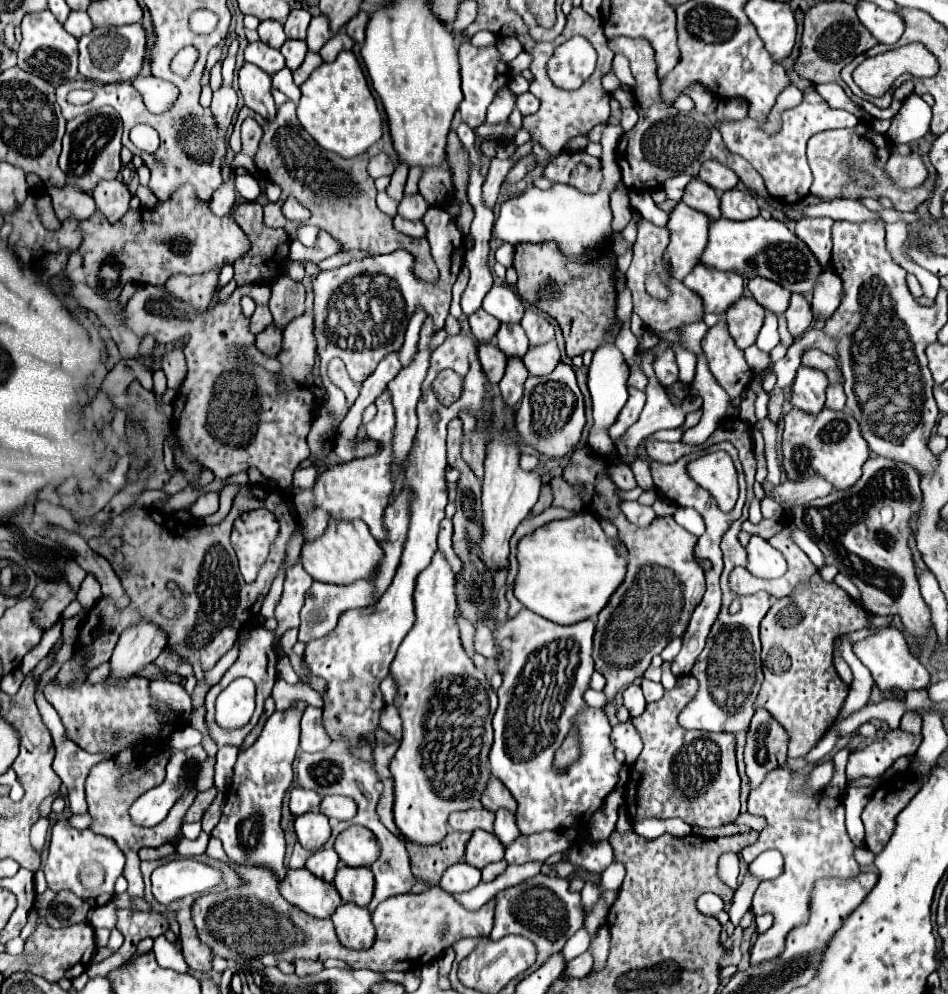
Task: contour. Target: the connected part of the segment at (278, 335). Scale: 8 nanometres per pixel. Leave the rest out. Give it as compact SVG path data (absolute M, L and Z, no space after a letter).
M271 323L265 331L261 331L257 335L255 345L257 345L257 349L261 349L267 355L277 355L283 347L283 331L275 323Z

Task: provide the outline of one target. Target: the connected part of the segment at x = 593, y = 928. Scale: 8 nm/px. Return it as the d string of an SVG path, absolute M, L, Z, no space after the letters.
M601 895L599 901L597 901L597 905L585 917L585 929L587 929L587 933L597 933L599 927L601 927L601 923L605 921L605 915L607 915L607 903L605 903L605 899Z

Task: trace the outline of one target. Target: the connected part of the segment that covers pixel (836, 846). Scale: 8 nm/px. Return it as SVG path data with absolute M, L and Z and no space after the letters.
M789 765L779 767L767 775L761 787L753 789L749 795L749 813L763 817L767 825L759 833L759 841L743 849L743 861L751 863L759 853L767 849L781 851L785 859L785 871L771 881L761 881L753 897L753 913L771 913L775 917L773 927L757 937L751 953L751 963L761 963L763 959L773 959L785 947L785 937L795 927L807 919L809 891L815 879L821 877L855 877L861 873L855 861L855 845L847 837L845 825L845 805L843 799L811 793L807 791L809 775L793 771Z

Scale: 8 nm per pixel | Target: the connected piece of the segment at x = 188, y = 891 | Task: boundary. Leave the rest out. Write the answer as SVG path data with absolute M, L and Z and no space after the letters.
M195 859L169 861L151 875L152 893L161 904L169 905L187 895L205 893L221 881L221 873Z

